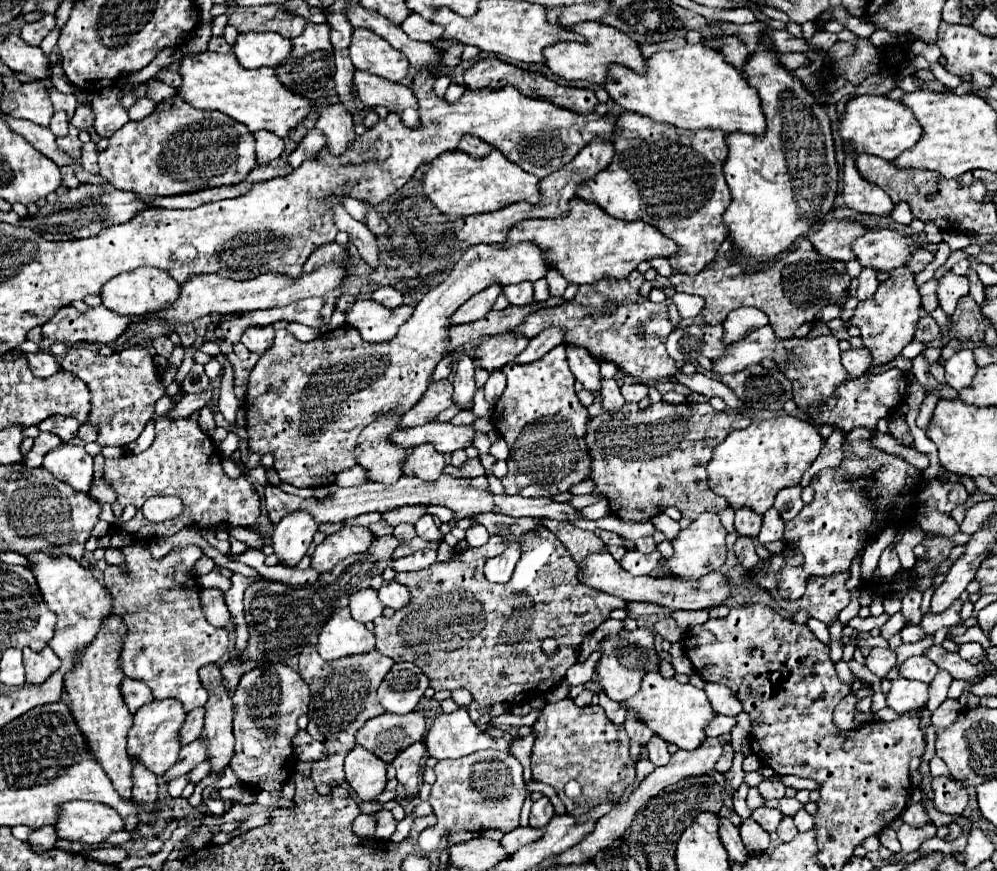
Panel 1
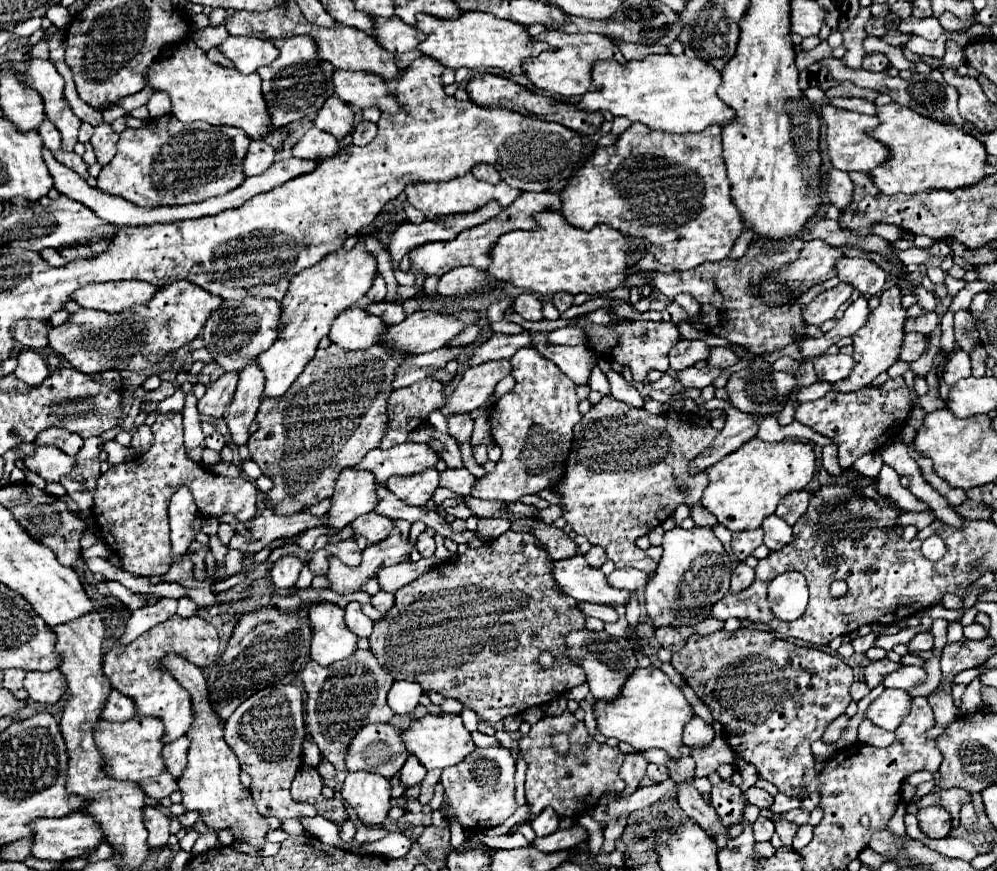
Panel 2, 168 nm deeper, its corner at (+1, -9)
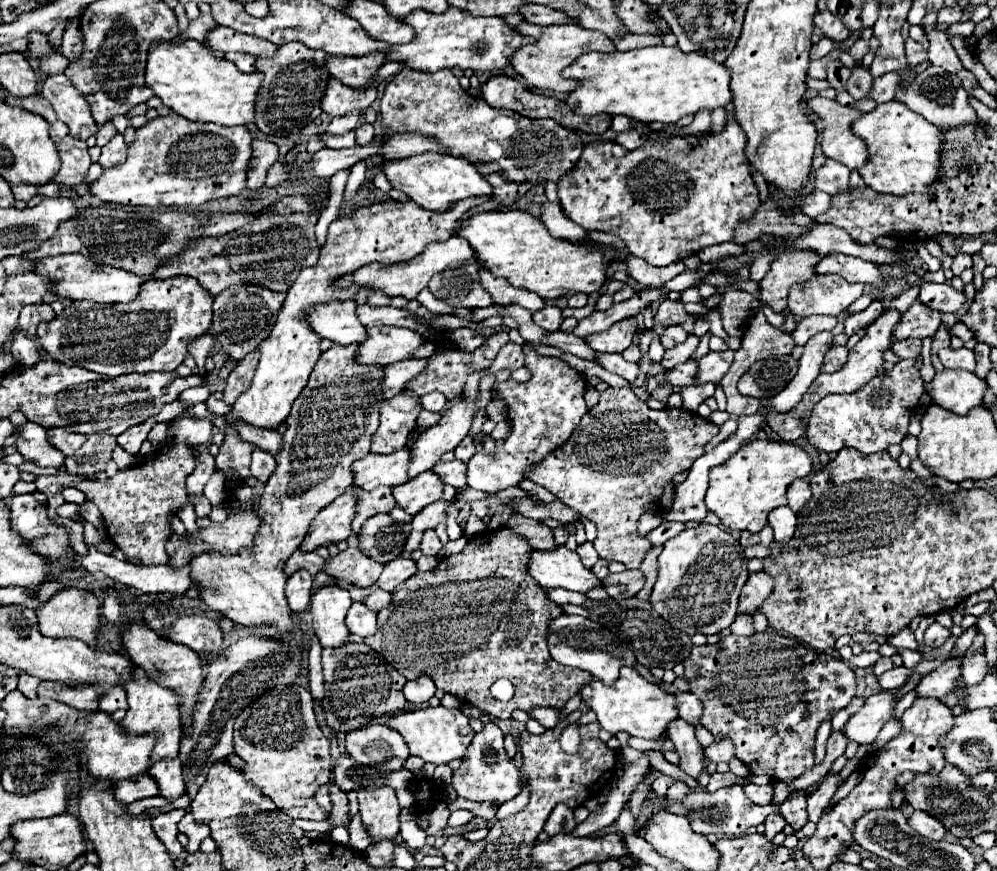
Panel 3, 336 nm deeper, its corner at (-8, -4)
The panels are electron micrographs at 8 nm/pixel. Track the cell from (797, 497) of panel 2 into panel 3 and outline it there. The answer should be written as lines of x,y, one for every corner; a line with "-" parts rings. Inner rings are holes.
796,480
788,486
788,506
792,508
792,512
800,512
804,502
808,502
812,490
810,484
806,480

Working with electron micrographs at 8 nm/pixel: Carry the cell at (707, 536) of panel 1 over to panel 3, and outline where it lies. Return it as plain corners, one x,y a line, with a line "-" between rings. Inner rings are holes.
712,524
686,528
664,544
658,556
658,580
650,604
674,628
686,634
716,634
728,628
738,610
738,594
748,580
746,556
730,532

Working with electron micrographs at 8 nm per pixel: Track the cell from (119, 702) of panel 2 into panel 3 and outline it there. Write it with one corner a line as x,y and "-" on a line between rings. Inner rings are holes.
112,686
104,692
100,700
100,710
108,712
116,722
120,722
126,716
126,708
128,708
128,700
122,686

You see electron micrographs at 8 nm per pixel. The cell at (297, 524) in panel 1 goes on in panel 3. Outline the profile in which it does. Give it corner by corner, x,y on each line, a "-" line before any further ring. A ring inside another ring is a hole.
308,570
294,572
286,582
286,598
294,612
304,612
312,594
312,576

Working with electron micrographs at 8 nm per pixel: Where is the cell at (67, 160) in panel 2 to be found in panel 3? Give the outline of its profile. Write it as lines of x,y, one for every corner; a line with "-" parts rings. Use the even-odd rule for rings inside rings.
66,136
62,142
56,144
56,148
58,148
58,154
62,160
62,168
58,170
54,180
64,186
86,184
86,172
92,164
86,142

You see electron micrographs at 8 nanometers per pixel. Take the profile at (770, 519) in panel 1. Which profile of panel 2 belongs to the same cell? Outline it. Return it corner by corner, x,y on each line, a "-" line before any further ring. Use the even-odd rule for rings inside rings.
769,515
761,527
765,531
765,547
769,551
779,551
793,541
791,527
777,515

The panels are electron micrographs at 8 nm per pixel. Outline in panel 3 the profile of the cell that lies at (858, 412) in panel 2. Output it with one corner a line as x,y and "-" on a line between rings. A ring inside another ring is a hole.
900,360
892,370
878,374
852,394
832,394
822,398
810,414
806,438
814,448
824,452
838,452
846,446
852,446
862,454
888,450
908,434
910,416
922,394
924,382
914,368
914,360

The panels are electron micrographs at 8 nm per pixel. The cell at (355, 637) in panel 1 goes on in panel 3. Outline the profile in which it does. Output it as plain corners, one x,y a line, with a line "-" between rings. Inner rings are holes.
328,584
312,594
314,630
322,648
340,648
348,642
350,630
344,626
346,612
352,600
348,590

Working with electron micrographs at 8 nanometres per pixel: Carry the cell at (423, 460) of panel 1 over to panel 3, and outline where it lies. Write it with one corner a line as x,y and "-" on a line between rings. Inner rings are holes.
426,470
426,472
418,474
416,478
392,488
392,494
394,494
398,506
414,516
424,506
442,498
444,484
440,482
438,474
434,474
432,470

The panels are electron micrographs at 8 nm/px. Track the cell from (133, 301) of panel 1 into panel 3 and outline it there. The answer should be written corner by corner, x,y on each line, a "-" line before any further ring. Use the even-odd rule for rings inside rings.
82,254
48,256
48,258
42,258
34,270
52,280
52,284
56,286
56,294
60,298
70,298
70,300
92,300
92,302
102,302
102,304
132,302
132,298
136,298
140,294
142,284
144,284
144,280
132,272
96,264

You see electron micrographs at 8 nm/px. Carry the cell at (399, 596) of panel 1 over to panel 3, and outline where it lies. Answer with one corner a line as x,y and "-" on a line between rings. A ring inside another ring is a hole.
376,588
376,590
364,600
364,604
366,604
372,612
378,612
378,610
386,608
390,602
392,602
392,594
388,594
388,592
380,590
380,588

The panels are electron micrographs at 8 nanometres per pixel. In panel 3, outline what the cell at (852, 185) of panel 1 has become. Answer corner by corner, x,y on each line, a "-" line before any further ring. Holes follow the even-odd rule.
826,160
826,164
816,170
816,188
828,192
830,196
846,192
848,180
850,180
850,168
836,160

